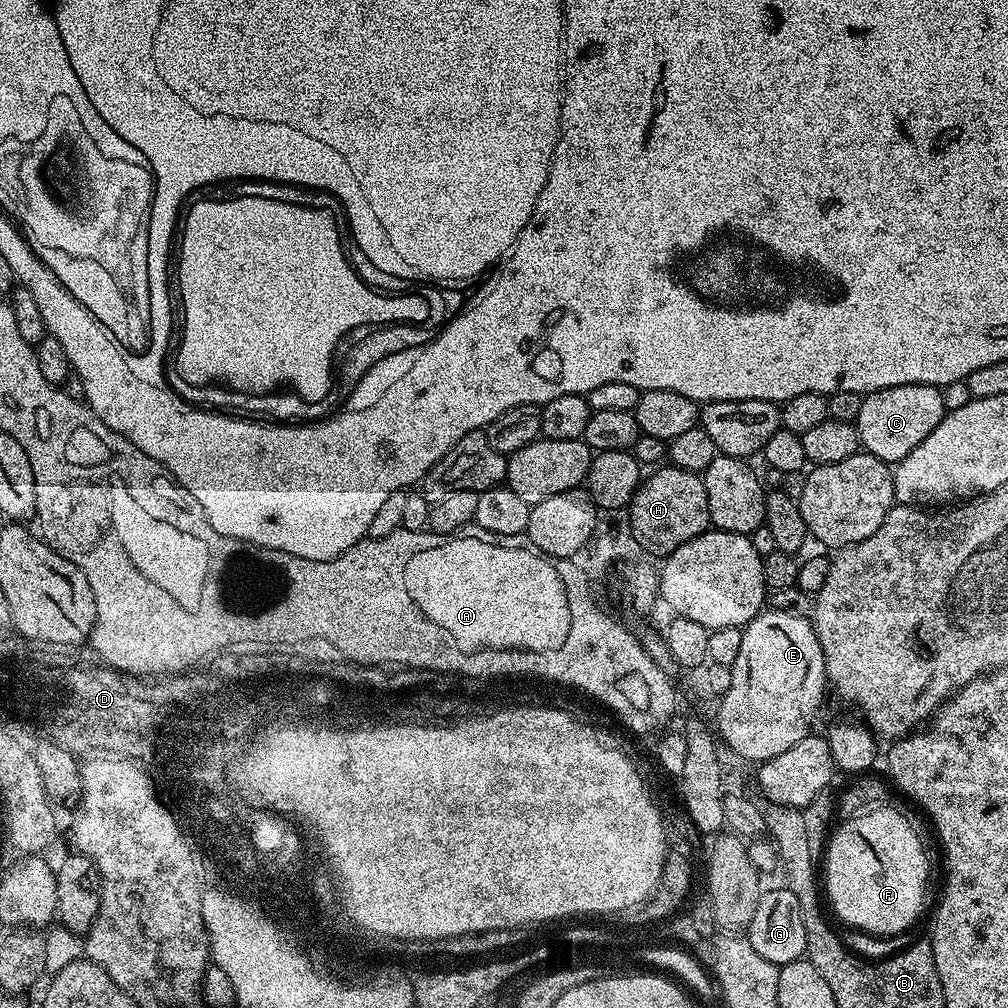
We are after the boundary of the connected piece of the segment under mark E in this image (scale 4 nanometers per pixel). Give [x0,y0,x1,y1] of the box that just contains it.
[716,610,828,762]

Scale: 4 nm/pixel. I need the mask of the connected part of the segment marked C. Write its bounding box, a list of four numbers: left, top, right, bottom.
[855,384,945,466]

